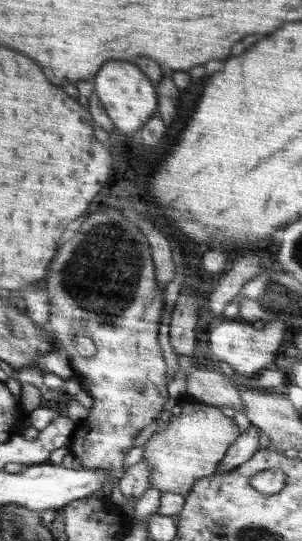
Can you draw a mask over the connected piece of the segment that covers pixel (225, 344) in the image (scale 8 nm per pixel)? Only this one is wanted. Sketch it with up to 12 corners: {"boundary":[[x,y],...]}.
{"boundary":[[224,319],[209,331],[212,363],[246,378],[272,366],[283,321],[257,330]]}

